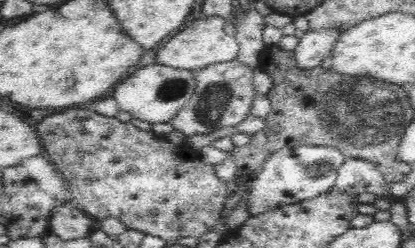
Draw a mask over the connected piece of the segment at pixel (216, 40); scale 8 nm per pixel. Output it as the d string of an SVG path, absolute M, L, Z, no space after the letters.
M210 16L203 19L193 17L191 21L173 34L173 37L159 49L157 62L163 66L176 69L193 70L209 64L221 64L236 60L239 43L235 34L230 30L226 19L220 16Z

